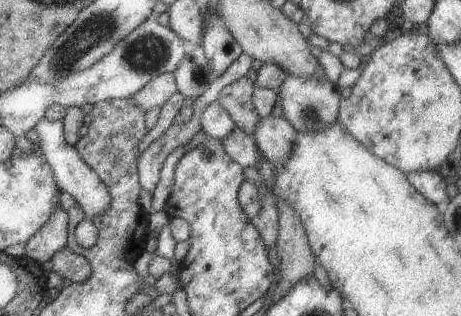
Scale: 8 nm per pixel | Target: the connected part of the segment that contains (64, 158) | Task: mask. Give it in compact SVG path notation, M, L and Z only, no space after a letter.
M42 117L39 122L36 122L33 130L38 136L38 144L35 144L36 152L41 154L51 167L58 189L70 194L75 199L87 219L91 219L95 215L102 215L110 206L110 194L95 172L81 160L75 147L64 140L62 121L50 121Z

